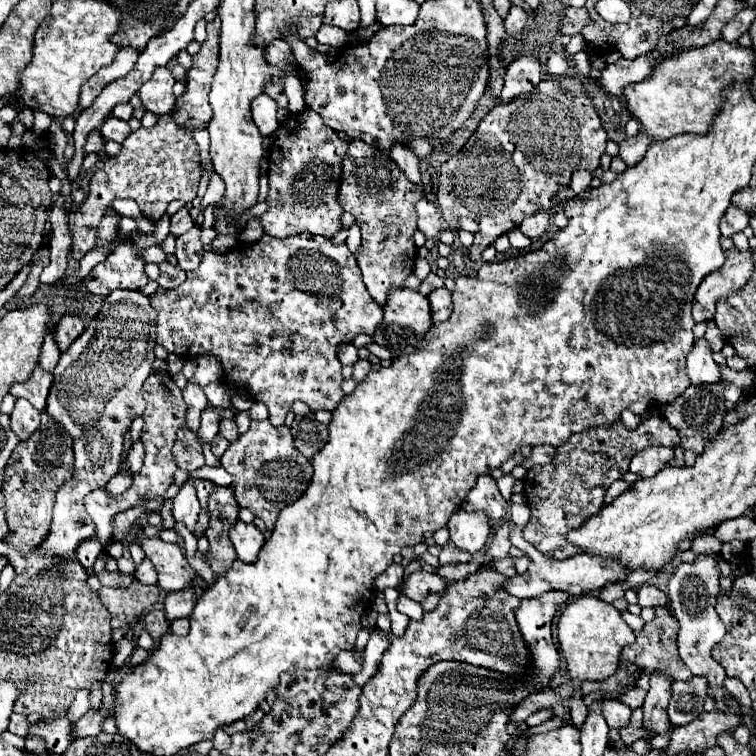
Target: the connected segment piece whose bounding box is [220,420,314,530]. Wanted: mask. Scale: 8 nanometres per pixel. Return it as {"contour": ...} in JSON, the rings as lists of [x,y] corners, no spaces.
{"contour":[[[252,420],[248,432],[240,434],[240,438],[230,444],[220,462],[234,478],[236,502],[242,508],[248,508],[256,518],[262,518],[266,530],[274,530],[280,510],[306,492],[314,472],[312,462],[296,450],[290,428],[276,428],[268,420]]]}

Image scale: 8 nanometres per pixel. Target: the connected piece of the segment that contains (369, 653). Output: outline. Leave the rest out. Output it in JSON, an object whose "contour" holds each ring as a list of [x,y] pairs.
{"contour":[[[374,630],[374,632],[370,634],[368,646],[366,646],[366,650],[364,650],[364,668],[362,668],[362,672],[352,674],[352,678],[358,680],[358,682],[366,682],[366,680],[376,672],[376,668],[378,668],[378,664],[380,664],[380,658],[382,658],[382,654],[384,654],[384,650],[386,650],[388,646],[390,646],[390,640],[384,638],[380,630]]]}

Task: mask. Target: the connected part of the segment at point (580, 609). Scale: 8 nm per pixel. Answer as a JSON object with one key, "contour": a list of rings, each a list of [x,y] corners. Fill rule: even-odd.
{"contour":[[[588,594],[588,596],[580,596],[578,600],[570,602],[564,608],[564,612],[558,618],[556,634],[558,634],[562,656],[566,660],[570,682],[574,684],[574,690],[570,694],[570,717],[574,726],[580,729],[588,713],[581,693],[582,682],[586,682],[586,680],[600,681],[608,678],[611,674],[613,675],[618,670],[622,648],[626,644],[634,642],[634,632],[622,620],[620,612],[614,610],[614,606]]]}

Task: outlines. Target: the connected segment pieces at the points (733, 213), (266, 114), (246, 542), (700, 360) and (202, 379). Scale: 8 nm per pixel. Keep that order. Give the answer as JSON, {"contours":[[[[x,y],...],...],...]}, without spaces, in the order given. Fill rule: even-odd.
{"contours":[[[[728,206],[728,210],[724,212],[722,220],[720,220],[720,232],[722,236],[732,236],[740,230],[744,230],[748,226],[748,220],[750,220],[750,214],[742,208],[736,208],[736,206]]],[[[260,94],[258,98],[254,98],[254,102],[252,102],[252,118],[254,118],[254,124],[258,126],[262,136],[270,136],[278,128],[276,108],[278,108],[278,104],[266,94]]],[[[238,520],[230,528],[230,540],[236,548],[238,558],[246,564],[252,564],[258,558],[258,552],[264,546],[266,538],[254,524],[244,524],[242,520]]],[[[704,338],[698,340],[686,356],[686,370],[690,376],[690,384],[694,386],[716,384],[720,380],[720,370],[712,360],[712,350],[708,348],[708,342]]],[[[200,356],[196,362],[196,372],[190,378],[192,384],[198,384],[200,388],[204,388],[206,384],[220,380],[222,370],[220,370],[220,362],[214,356]]]]}

